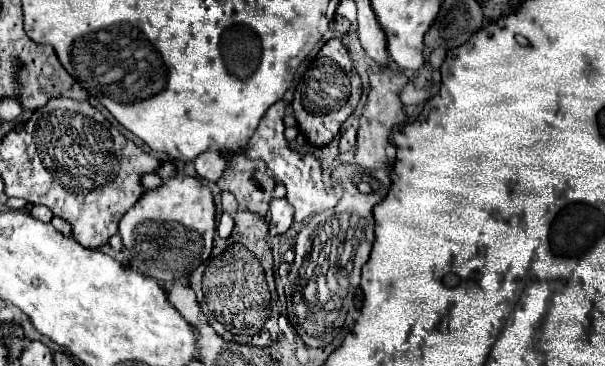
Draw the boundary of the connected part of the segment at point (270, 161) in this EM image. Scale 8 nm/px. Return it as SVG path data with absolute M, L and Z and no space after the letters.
M279 100L265 112L255 134L251 136L249 144L245 146L245 156L253 158L253 160L263 160L267 164L267 168L273 172L273 176L285 184L285 188L287 188L285 198L295 208L295 222L303 224L313 214L333 208L337 204L337 200L341 198L341 190L335 190L335 188L323 184L321 162L319 162L317 154L299 154L289 146L289 142L285 138L285 124L283 124L285 110L287 110L287 102Z

